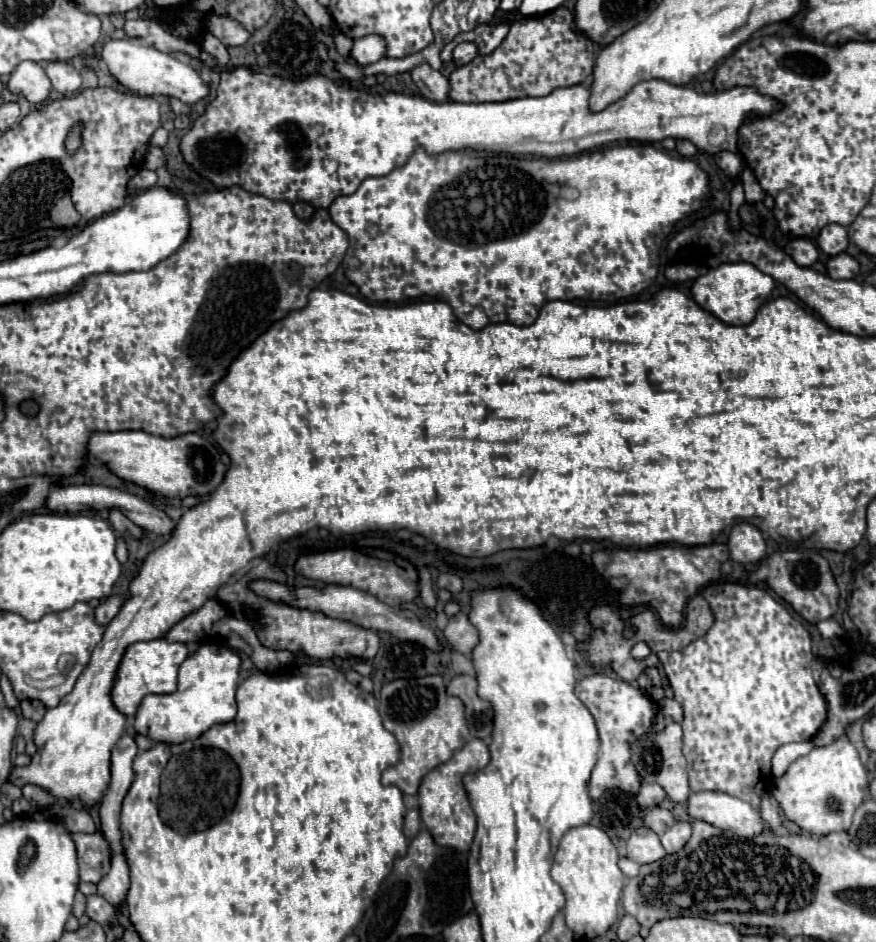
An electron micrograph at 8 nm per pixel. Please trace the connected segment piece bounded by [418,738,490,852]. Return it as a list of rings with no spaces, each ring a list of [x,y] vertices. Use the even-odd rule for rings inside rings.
[[[470,740],[462,750],[458,750],[450,762],[444,762],[440,766],[436,766],[434,770],[430,770],[422,782],[420,782],[420,790],[418,790],[418,802],[420,802],[420,818],[426,826],[426,830],[432,834],[434,842],[438,846],[448,846],[448,848],[456,848],[460,852],[466,852],[472,844],[474,832],[476,832],[476,816],[470,808],[466,790],[462,786],[462,776],[476,772],[480,768],[484,768],[490,760],[490,752],[484,740]]]

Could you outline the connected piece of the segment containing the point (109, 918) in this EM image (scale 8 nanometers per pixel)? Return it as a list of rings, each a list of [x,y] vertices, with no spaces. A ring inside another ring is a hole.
[[[92,894],[88,896],[88,904],[86,904],[86,914],[90,916],[90,920],[100,922],[100,924],[116,924],[116,910],[112,904],[108,904],[102,896]]]

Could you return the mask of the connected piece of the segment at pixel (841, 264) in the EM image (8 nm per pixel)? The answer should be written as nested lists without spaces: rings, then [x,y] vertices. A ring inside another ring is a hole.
[[[842,252],[834,258],[830,258],[826,268],[828,268],[828,274],[832,278],[854,278],[860,270],[860,262],[856,258],[852,258],[850,254]]]

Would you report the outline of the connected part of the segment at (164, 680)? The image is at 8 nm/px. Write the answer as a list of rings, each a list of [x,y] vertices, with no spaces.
[[[160,638],[160,640],[130,644],[122,658],[122,664],[118,668],[118,676],[116,676],[114,690],[112,690],[112,700],[114,700],[116,708],[126,716],[134,716],[136,708],[144,696],[174,692],[178,668],[186,658],[188,658],[188,648],[186,648],[186,644],[180,644],[180,642],[168,642],[168,640]]]

